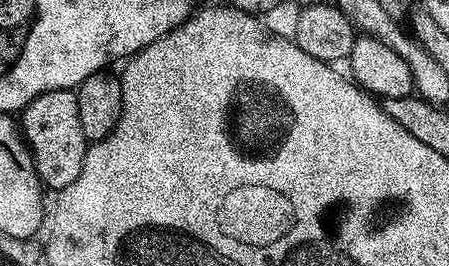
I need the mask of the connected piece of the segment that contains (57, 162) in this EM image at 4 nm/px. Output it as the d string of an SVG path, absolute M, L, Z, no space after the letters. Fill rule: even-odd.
M74 90L46 91L38 95L21 112L21 130L28 147L31 148L31 156L35 159L35 172L39 174L39 182L44 188L51 190L52 187L52 192L57 193L62 187L68 187L73 185L73 181L77 181L81 165L85 165L89 141L85 133L81 133L81 116L77 113L77 97Z

